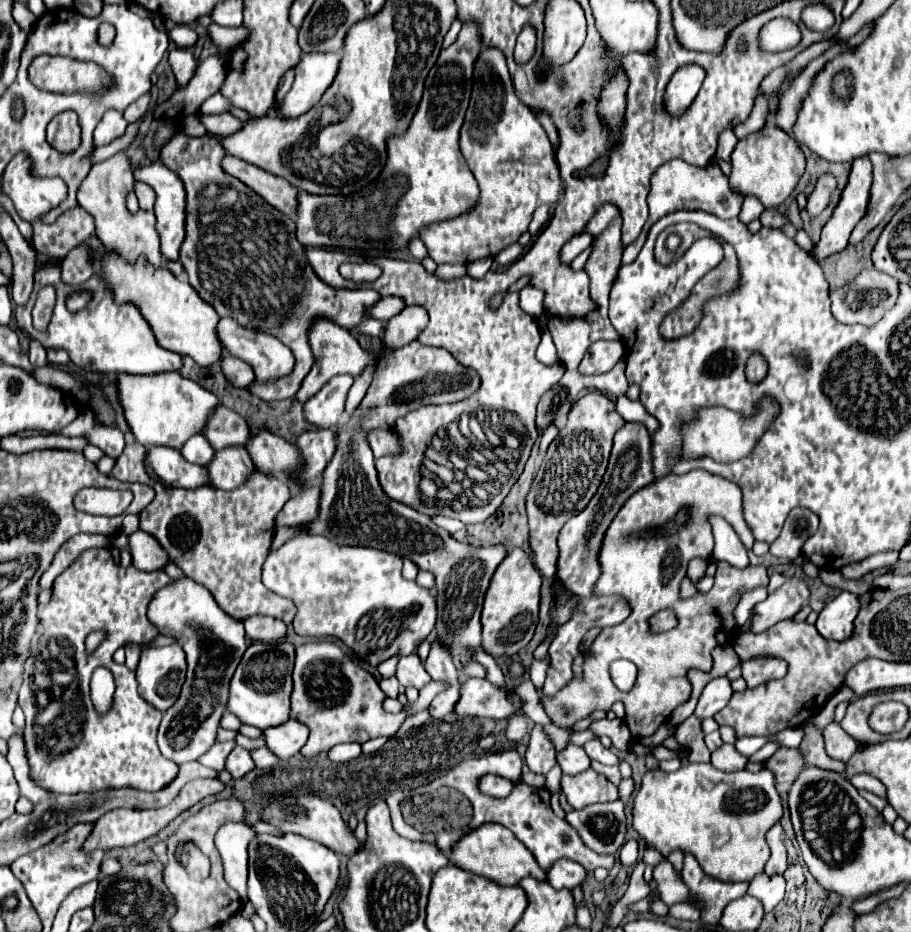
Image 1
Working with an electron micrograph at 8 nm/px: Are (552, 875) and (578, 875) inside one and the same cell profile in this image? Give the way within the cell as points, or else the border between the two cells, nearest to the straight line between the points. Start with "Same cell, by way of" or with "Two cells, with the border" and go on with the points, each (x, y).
Same cell, by way of (572, 880)

